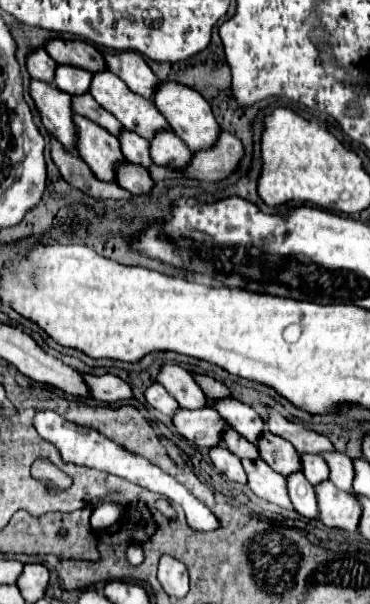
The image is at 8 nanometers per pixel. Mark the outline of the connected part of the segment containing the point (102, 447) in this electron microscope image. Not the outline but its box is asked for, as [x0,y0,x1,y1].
[35,411,217,531]

